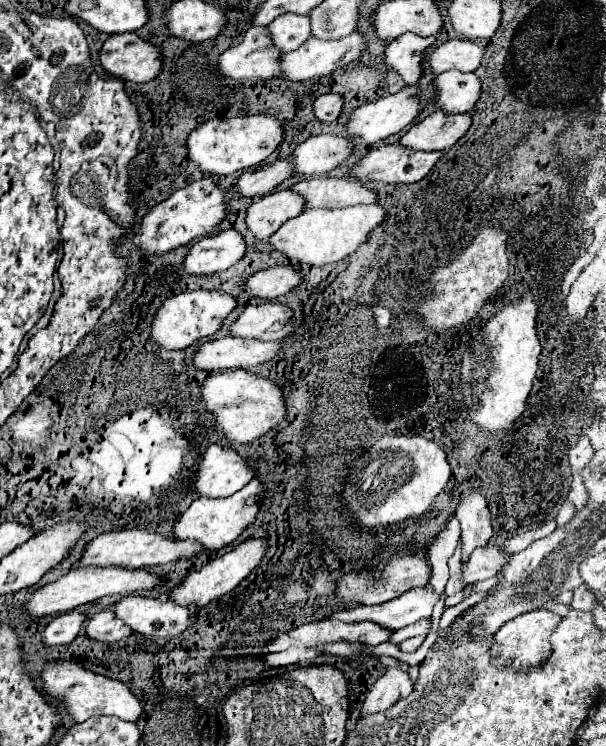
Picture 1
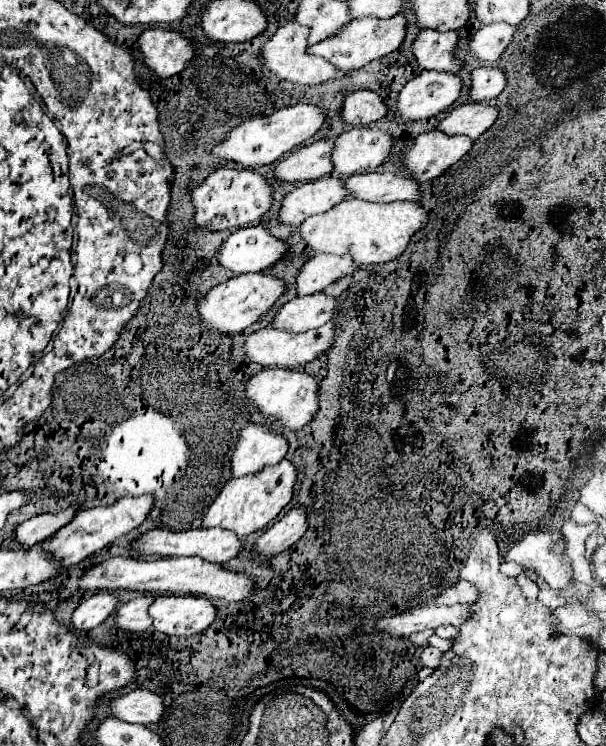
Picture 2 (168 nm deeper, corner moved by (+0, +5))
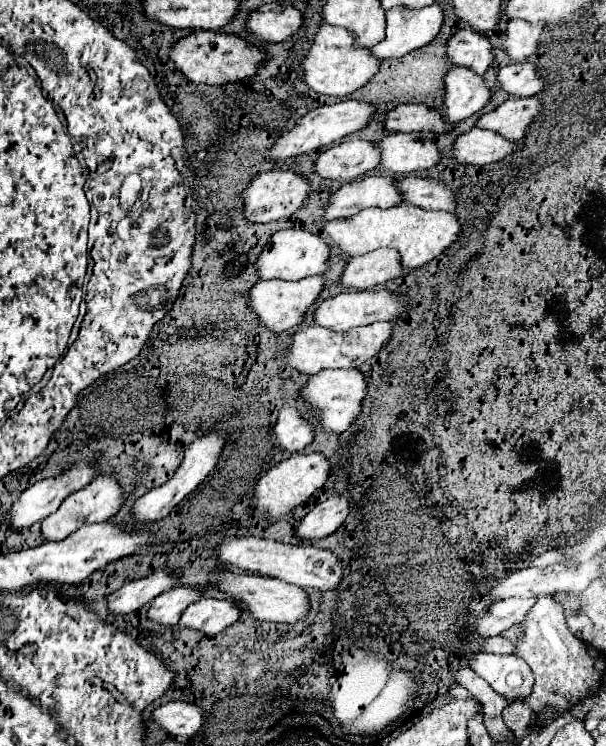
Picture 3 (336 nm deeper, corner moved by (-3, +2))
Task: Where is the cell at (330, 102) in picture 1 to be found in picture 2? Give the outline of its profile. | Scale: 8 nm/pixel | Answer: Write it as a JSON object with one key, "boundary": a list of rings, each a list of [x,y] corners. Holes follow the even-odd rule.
{"boundary":[[[356,91],[346,97],[342,107],[342,119],[350,125],[370,125],[372,121],[386,119],[386,115],[388,107],[374,91]]]}

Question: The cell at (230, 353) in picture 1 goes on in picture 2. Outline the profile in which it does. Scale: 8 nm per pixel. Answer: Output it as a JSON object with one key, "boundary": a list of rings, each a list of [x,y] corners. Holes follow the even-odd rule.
{"boundary":[[[326,323],[320,329],[304,331],[304,333],[290,333],[290,331],[278,331],[278,329],[260,329],[252,335],[248,335],[248,341],[244,345],[244,353],[254,363],[260,363],[262,367],[284,367],[284,369],[296,369],[300,365],[306,365],[320,355],[324,355],[336,339],[336,323]]]}

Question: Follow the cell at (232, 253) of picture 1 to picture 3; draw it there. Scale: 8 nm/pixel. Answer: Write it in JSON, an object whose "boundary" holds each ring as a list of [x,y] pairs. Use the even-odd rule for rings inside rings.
{"boundary":[[[287,228],[287,230],[277,230],[269,238],[267,246],[259,252],[259,256],[255,260],[255,270],[263,280],[267,280],[267,278],[299,280],[299,278],[315,276],[315,274],[321,274],[323,270],[327,270],[327,256],[329,256],[329,246],[317,234],[311,234],[307,230]]]}

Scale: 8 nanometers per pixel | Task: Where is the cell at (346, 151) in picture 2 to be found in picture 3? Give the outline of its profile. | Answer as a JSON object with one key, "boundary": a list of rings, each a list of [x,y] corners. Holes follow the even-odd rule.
{"boundary":[[[415,132],[389,134],[383,140],[375,142],[375,146],[381,150],[381,164],[377,172],[389,172],[395,176],[431,168],[441,160],[437,146],[423,134]]]}

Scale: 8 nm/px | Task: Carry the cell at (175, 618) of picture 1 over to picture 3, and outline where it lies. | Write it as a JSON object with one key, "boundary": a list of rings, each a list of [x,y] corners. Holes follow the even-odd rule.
{"boundary":[[[205,600],[193,602],[183,610],[179,618],[179,628],[191,628],[207,636],[215,636],[227,626],[231,626],[241,614],[241,608],[231,600]]]}

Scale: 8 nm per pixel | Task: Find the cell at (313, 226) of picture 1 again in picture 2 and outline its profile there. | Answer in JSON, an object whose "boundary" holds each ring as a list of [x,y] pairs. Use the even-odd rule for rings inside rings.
{"boundary":[[[346,199],[324,215],[312,215],[302,225],[302,239],[316,253],[350,253],[360,265],[388,263],[398,259],[412,237],[428,225],[428,211],[420,203],[370,203],[362,199]]]}

